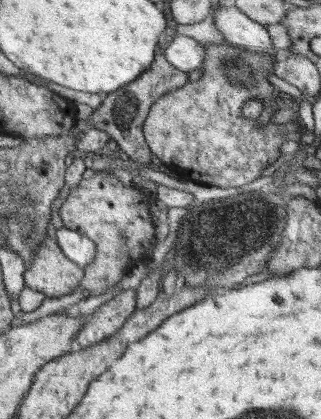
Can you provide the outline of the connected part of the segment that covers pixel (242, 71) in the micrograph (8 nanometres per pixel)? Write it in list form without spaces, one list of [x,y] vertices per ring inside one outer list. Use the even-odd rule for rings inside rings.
[[[229,42],[221,45],[211,44],[203,48],[206,55],[203,77],[167,92],[152,104],[142,128],[144,137],[156,161],[167,164],[172,170],[176,169],[186,179],[219,188],[245,187],[249,182],[261,177],[261,172],[279,158],[279,148],[286,142],[284,134],[303,133],[304,125],[297,120],[281,124],[269,121],[260,125],[257,119],[249,120],[243,116],[245,113],[241,112],[247,109],[247,102],[251,99],[279,101],[279,90],[275,90],[271,78],[268,78],[268,68],[275,64],[270,54],[239,49]]]

